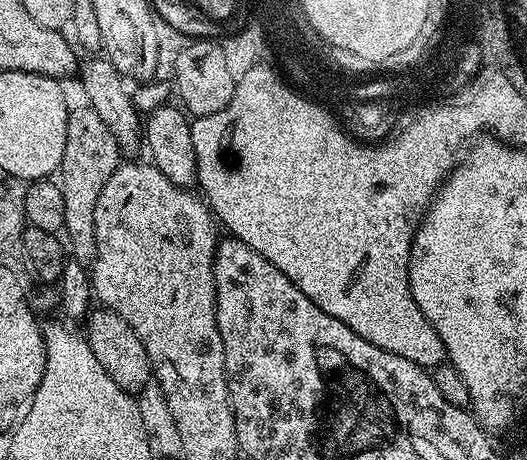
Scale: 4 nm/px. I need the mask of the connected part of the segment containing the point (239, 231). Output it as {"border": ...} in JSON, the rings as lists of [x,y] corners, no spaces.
{"border":[[[257,68],[245,80],[234,83],[231,102],[223,110],[215,110],[215,114],[196,117],[192,125],[197,184],[212,215],[232,239],[242,240],[263,254],[319,310],[331,314],[331,318],[339,318],[343,326],[355,330],[359,338],[367,338],[371,346],[399,354],[399,358],[407,358],[426,370],[446,363],[439,334],[435,334],[411,294],[409,255],[415,218],[425,215],[454,164],[441,168],[431,158],[427,164],[419,164],[417,170],[401,170],[399,162],[389,160],[389,144],[383,150],[355,150],[331,126],[325,112],[317,112],[305,100],[289,96],[265,68]]]}

